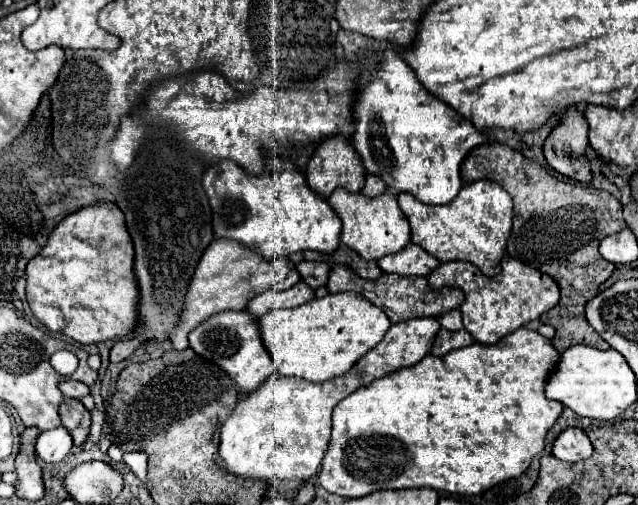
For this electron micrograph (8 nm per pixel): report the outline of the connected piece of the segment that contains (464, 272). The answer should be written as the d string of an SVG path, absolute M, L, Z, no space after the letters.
M505 258L501 274L493 278L485 278L479 270L475 270L473 264L445 262L431 272L427 282L431 290L437 290L441 286L463 290L463 328L473 336L475 342L485 346L497 344L503 336L509 336L517 328L539 318L543 312L551 310L551 306L559 302L559 288L553 278L513 258Z

